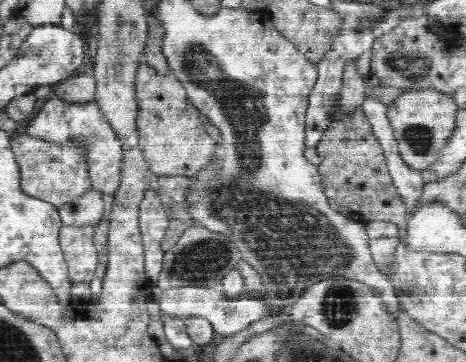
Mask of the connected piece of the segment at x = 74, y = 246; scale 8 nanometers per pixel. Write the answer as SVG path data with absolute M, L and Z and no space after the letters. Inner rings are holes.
M62 224L58 240L68 266L71 284L90 283L96 276L98 253L93 243L94 229Z

